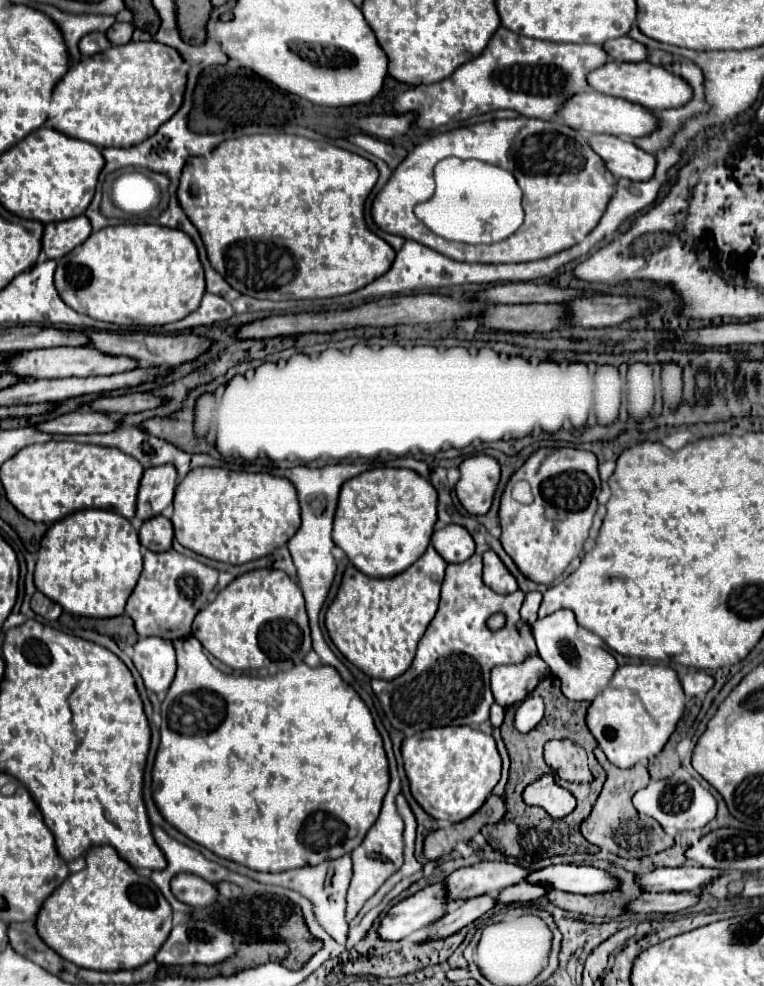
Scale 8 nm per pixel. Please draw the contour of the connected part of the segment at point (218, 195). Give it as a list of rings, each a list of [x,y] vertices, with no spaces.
[[[286,133],[244,135],[244,137],[238,137],[238,139],[222,141],[218,147],[214,147],[206,155],[190,157],[186,161],[186,167],[182,169],[180,185],[178,185],[176,195],[178,195],[180,207],[184,209],[188,219],[194,223],[194,227],[198,229],[198,233],[204,241],[210,265],[224,277],[224,281],[230,287],[234,287],[242,295],[256,297],[256,299],[270,299],[270,301],[324,299],[324,297],[346,295],[346,293],[352,293],[352,291],[358,291],[358,289],[366,287],[368,283],[372,283],[372,279],[382,277],[390,269],[390,263],[394,261],[396,251],[384,239],[374,235],[364,223],[364,201],[370,195],[376,181],[378,181],[378,171],[376,171],[374,163],[370,163],[368,159],[364,159],[356,153],[344,151],[340,147],[334,147],[334,145],[328,145],[328,143],[322,143],[322,141],[312,141],[312,139],[298,137],[298,135],[286,135]]]

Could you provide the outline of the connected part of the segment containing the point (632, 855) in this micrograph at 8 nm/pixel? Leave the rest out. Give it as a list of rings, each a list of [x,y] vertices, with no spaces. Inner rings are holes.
[[[596,747],[596,759],[606,771],[606,783],[592,807],[592,813],[586,817],[586,821],[580,823],[580,831],[586,837],[586,841],[598,845],[600,849],[608,849],[610,853],[624,857],[624,859],[640,859],[640,857],[654,855],[658,851],[672,847],[674,839],[666,835],[664,829],[652,817],[640,815],[632,805],[634,793],[648,785],[650,775],[648,775],[646,765],[636,763],[630,769],[618,769],[604,757],[604,753],[598,747]]]

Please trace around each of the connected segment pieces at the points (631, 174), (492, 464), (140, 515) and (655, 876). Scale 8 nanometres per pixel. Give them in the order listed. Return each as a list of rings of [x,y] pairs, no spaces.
[[[590,135],[588,143],[592,151],[602,157],[606,169],[610,169],[614,177],[646,181],[654,175],[656,159],[650,153],[638,149],[628,139],[620,139],[614,135]]]
[[[474,455],[460,463],[460,479],[456,483],[456,497],[470,515],[482,515],[492,505],[492,495],[500,479],[496,459],[488,455]]]
[[[172,465],[150,467],[140,479],[138,499],[136,499],[136,519],[146,521],[156,517],[172,503],[176,487],[176,469]]]
[[[674,867],[674,869],[654,869],[650,873],[638,875],[638,887],[648,893],[662,893],[662,891],[674,891],[674,893],[688,893],[698,891],[704,883],[712,881],[718,875],[714,869],[706,867]]]

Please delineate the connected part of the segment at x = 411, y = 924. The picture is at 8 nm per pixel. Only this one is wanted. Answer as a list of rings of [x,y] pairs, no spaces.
[[[442,883],[428,885],[392,907],[380,921],[378,935],[384,941],[400,941],[440,919],[446,905],[448,899],[444,897]]]

